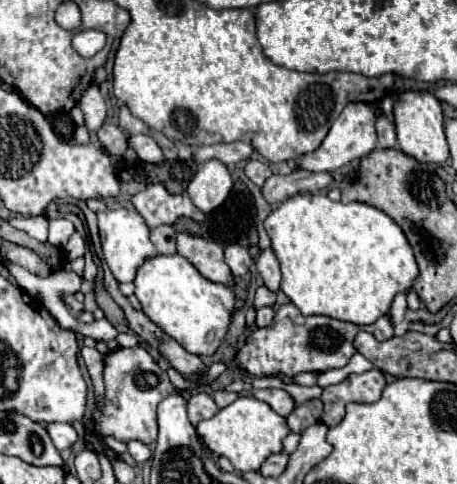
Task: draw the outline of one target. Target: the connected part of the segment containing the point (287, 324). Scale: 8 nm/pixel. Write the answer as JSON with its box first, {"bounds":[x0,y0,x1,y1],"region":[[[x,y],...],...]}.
{"bounds":[236,303,394,377],"region":[[[286,303],[276,311],[274,323],[270,327],[254,329],[250,333],[246,345],[236,355],[236,365],[254,377],[264,377],[264,375],[292,377],[302,371],[322,373],[326,369],[344,367],[350,361],[350,357],[356,353],[352,341],[354,335],[360,331],[372,333],[378,341],[386,341],[394,335],[394,327],[388,315],[380,317],[372,325],[354,325],[332,317],[318,317],[318,315],[304,317],[294,303]]]}

